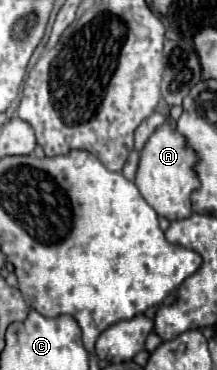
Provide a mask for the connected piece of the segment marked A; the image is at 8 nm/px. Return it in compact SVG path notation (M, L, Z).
M172 123L160 125L144 145L140 153L140 165L136 173L136 187L140 189L142 197L154 207L154 211L160 217L166 217L170 221L174 219L186 219L192 215L192 203L190 195L200 187L200 179L196 173L198 165L196 151L188 145L184 135L176 131Z

